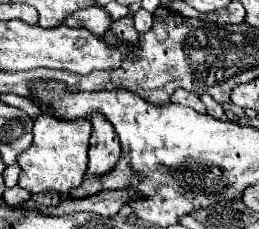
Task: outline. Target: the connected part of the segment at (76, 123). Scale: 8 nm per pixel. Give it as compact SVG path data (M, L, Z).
M40 112L34 120L34 142L28 150L18 156L22 168L18 184L32 194L38 192L58 192L68 194L72 188L78 188L84 180L88 168L88 140L92 134L90 120L58 120L48 112Z

